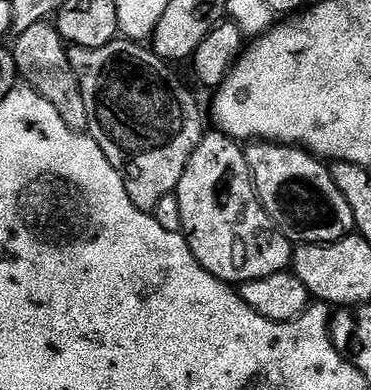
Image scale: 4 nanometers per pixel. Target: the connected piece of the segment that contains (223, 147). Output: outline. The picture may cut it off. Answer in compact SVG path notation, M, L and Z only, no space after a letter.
M218 132L204 133L201 144L197 144L193 156L189 156L189 164L185 164L185 176L181 176L177 193L181 200L183 237L187 239L193 256L197 256L201 268L222 282L242 284L261 280L265 276L284 273L292 265L293 244L265 212L255 191L255 183L251 181L251 169L244 147L236 139Z

